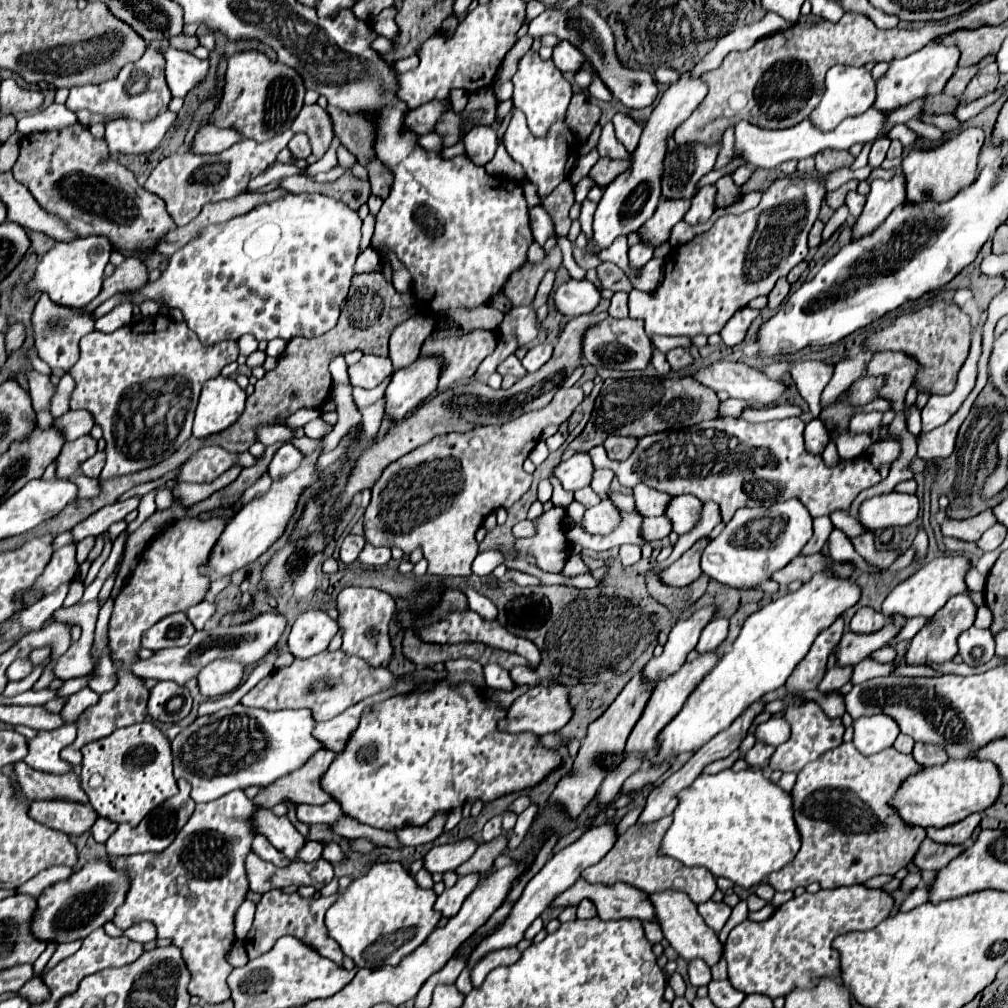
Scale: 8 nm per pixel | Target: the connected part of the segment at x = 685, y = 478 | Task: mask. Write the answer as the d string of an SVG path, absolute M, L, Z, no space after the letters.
M718 417L716 421L704 421L692 425L690 429L680 431L664 431L642 437L626 461L608 461L604 447L592 448L588 455L592 457L594 467L612 469L618 477L620 485L634 487L638 483L646 483L648 487L668 493L668 495L682 495L692 493L700 501L714 501L720 507L722 523L728 523L736 509L740 507L772 507L776 501L798 499L814 517L830 515L836 509L850 509L856 495L868 487L880 483L880 473L870 463L868 455L860 455L854 459L840 459L834 467L826 467L820 455L812 455L804 447L804 421L798 417L782 419L782 421L768 421L768 423L748 423L746 419L732 419L732 417Z

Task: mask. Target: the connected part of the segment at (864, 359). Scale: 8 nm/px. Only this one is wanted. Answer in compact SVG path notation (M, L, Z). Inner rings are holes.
M860 351L852 359L840 361L838 367L834 369L834 377L830 379L830 383L826 385L826 389L822 393L822 405L834 403L838 395L842 395L854 381L858 381L864 375L864 365L870 361L872 355L874 353L870 353L870 351Z

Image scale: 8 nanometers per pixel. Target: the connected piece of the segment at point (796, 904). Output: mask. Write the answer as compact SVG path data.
M852 885L852 887L840 887L840 889L820 889L818 893L802 893L800 897L792 897L784 905L780 905L774 915L762 923L754 921L742 921L736 925L726 941L724 957L728 961L728 979L734 989L752 995L766 995L770 999L784 997L794 987L812 987L820 977L832 975L838 977L840 969L840 957L836 957L836 951L832 949L832 941L838 935L860 931L860 929L872 929L882 919L888 917L892 911L892 897L884 893L882 889L866 889L864 885Z

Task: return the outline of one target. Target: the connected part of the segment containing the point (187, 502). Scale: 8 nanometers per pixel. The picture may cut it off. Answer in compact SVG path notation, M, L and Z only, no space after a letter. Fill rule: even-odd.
M235 465L230 468L230 471L226 471L224 475L220 475L218 479L214 479L212 483L206 483L206 485L190 485L190 483L180 483L172 489L172 495L174 495L174 501L180 501L182 507L192 507L204 499L208 499L212 493L220 491L222 487L230 485L238 475L240 475L242 468Z

